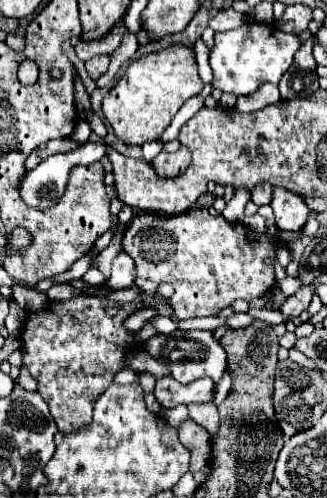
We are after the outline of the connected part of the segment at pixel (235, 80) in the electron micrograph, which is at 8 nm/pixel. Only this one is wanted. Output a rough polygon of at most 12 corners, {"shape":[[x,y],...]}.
{"shape":[[244,23],[216,33],[212,87],[250,95],[278,83],[298,35]]}

